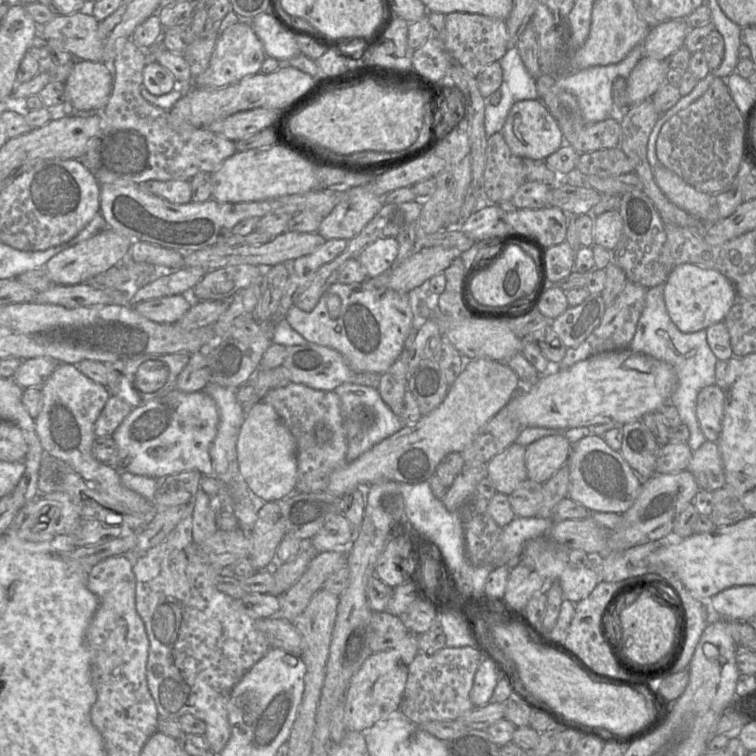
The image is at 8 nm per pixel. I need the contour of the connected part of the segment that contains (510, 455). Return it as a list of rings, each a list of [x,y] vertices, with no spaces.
[[[513,443],[487,463],[487,477],[497,492],[508,496],[528,479],[525,452],[526,447]]]

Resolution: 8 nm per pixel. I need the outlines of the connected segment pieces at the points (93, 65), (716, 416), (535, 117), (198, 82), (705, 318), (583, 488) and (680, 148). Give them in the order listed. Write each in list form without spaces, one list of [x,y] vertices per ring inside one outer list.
[[[78,60],[64,82],[65,99],[75,111],[100,111],[106,106],[113,86],[108,64]]]
[[[717,384],[708,385],[698,393],[696,416],[705,438],[717,442],[724,416],[724,392]]]
[[[539,99],[516,102],[510,109],[501,133],[515,156],[532,161],[545,161],[561,147],[563,136],[556,120]]]
[[[239,21],[219,34],[208,68],[193,79],[193,86],[202,89],[220,89],[259,73],[266,58],[264,46],[253,31],[250,22]]]
[[[691,263],[675,266],[665,281],[664,299],[667,311],[680,331],[693,333],[725,318],[737,300],[733,283],[714,269],[702,268]]]
[[[588,435],[571,446],[568,497],[591,512],[623,514],[637,498],[643,480],[629,466],[620,451],[611,449],[602,436]]]
[[[714,77],[707,91],[666,121],[658,135],[659,162],[696,190],[717,194],[736,176],[742,161],[742,113],[733,101],[725,79]]]

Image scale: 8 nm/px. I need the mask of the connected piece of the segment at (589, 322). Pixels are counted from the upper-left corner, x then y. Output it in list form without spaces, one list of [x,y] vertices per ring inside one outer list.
[[[589,294],[577,306],[569,306],[550,322],[566,348],[580,345],[600,324],[606,305],[601,294]]]

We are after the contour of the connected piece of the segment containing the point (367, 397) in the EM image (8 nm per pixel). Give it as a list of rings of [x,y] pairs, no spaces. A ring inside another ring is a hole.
[[[343,383],[334,391],[341,400],[341,411],[347,432],[346,462],[356,460],[360,455],[404,427],[399,416],[395,415],[383,401],[378,389],[359,384]]]

